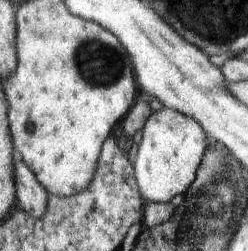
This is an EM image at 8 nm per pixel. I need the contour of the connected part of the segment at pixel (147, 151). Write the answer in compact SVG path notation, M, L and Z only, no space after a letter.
M164 106L151 112L145 121L142 142L138 148L135 170L139 192L146 203L168 203L174 195L182 197L194 179L206 151L204 128L192 117Z

